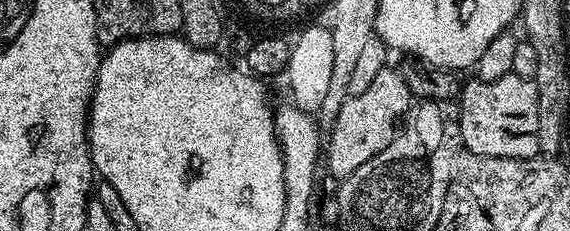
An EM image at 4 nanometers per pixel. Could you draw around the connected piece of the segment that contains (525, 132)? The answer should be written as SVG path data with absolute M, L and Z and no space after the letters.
M516 74L505 75L489 83L477 77L460 87L458 116L460 117L461 146L477 155L532 159L538 149L538 87L533 79Z

